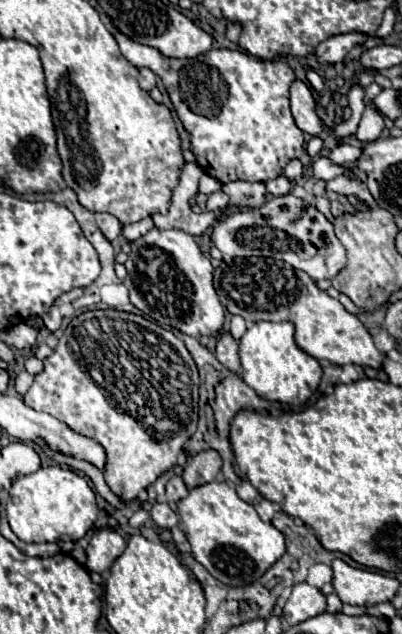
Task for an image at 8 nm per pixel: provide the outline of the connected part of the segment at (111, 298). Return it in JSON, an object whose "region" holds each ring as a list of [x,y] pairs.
{"region":[[[122,282],[116,286],[110,286],[110,293],[105,293],[103,290],[100,293],[101,300],[108,305],[109,308],[130,312],[134,314],[140,314],[146,319],[150,320],[149,316],[142,314],[135,306],[129,301],[129,291]]]}

